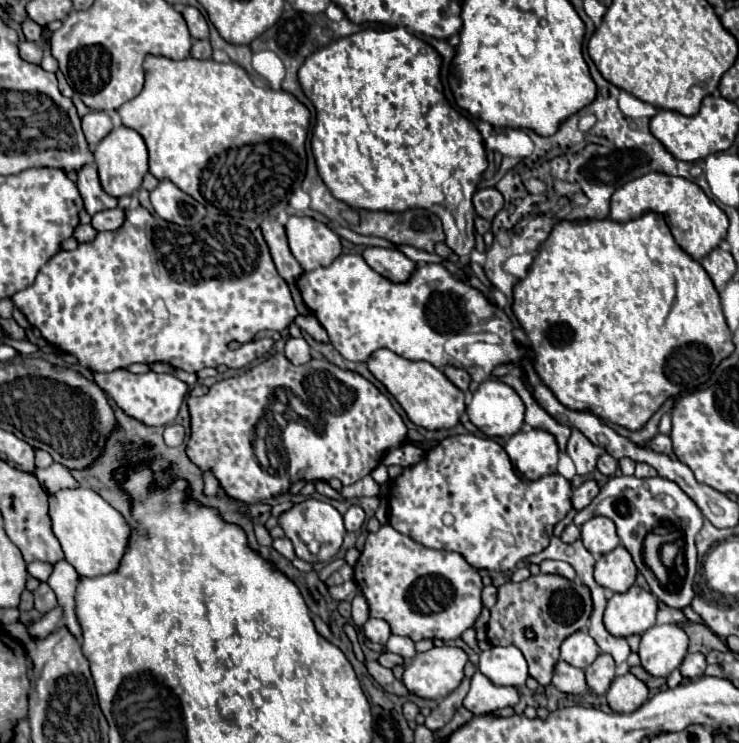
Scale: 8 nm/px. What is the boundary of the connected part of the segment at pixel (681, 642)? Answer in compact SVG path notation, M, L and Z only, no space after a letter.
M653 625L641 635L639 657L641 665L655 677L667 677L677 669L687 655L689 637L683 627L671 625Z

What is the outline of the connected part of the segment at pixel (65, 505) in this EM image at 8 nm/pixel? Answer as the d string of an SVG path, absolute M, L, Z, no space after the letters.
M63 489L49 495L49 511L55 537L59 539L65 559L75 567L79 577L99 577L119 571L123 555L129 551L133 527L101 495L91 489Z

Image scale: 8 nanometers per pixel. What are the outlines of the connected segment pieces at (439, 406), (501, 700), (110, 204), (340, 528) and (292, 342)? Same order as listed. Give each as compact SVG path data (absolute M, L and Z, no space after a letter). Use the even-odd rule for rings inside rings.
M379 349L371 355L367 361L369 371L379 379L387 391L399 401L399 405L405 409L407 417L417 425L425 427L429 431L435 429L451 429L461 421L461 415L465 413L465 395L459 387L455 387L443 371L433 367L425 361L409 361L405 357L399 357L397 353L389 349Z
M475 673L471 679L471 689L463 705L475 713L483 715L501 707L515 707L519 703L519 693L515 687L497 687L483 673Z
M91 163L91 165L85 165L79 173L77 173L77 187L79 187L79 193L85 201L85 209L87 213L93 216L93 213L97 211L105 211L105 209L115 209L117 207L117 199L107 195L99 183L99 175L97 175L97 167Z
M305 499L301 503L295 503L291 509L279 515L277 523L285 531L285 537L293 543L295 555L307 563L331 561L337 555L345 537L345 525L341 513L333 505L319 499Z
M291 337L285 343L285 357L295 365L307 363L307 359L311 359L311 347L307 345L307 341L303 337L301 339Z

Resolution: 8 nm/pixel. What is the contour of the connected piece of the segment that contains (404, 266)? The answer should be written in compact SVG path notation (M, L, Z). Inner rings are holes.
M367 247L363 251L363 259L367 261L367 265L371 269L375 269L377 273L381 273L383 277L387 277L395 283L407 281L409 275L413 273L413 269L415 269L415 263L397 249Z

